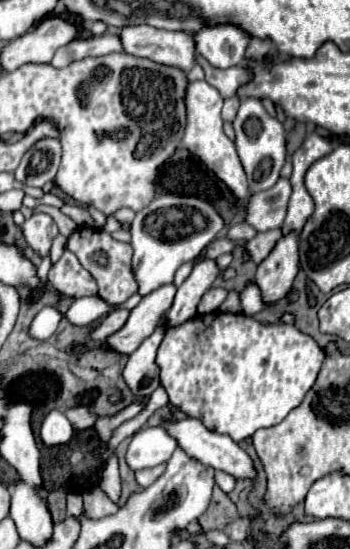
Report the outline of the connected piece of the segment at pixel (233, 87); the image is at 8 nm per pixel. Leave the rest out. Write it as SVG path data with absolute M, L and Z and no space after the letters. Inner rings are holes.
M197 55L197 63L205 71L205 81L209 85L213 85L225 99L237 95L237 89L251 79L251 73L243 65L229 67L229 69L217 69L217 67L209 65L209 61L205 61L205 57L201 57L201 55Z

